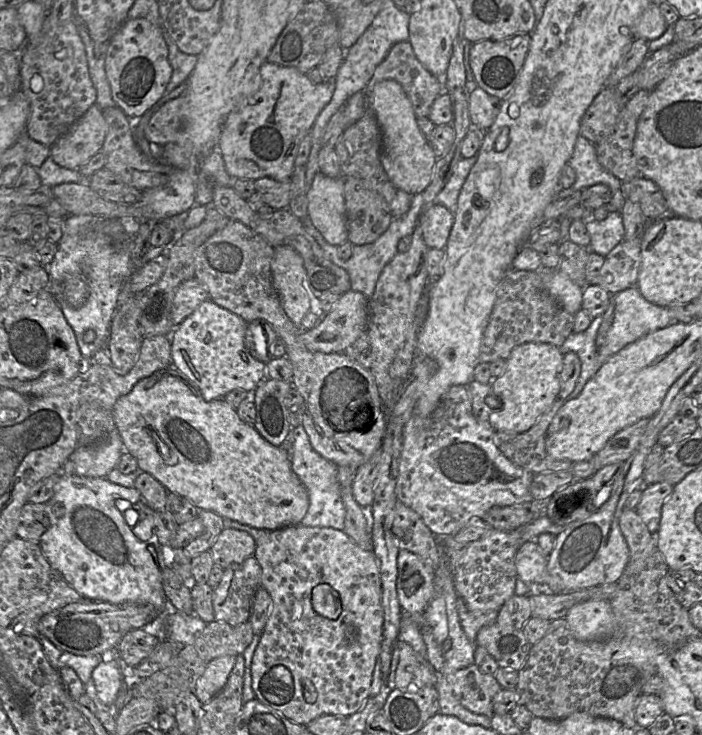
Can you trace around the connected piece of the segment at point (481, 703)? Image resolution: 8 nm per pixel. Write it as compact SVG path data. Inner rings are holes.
M472 664L449 675L448 682L465 708L489 717L494 715L493 699L502 689L494 675L484 674L477 665Z

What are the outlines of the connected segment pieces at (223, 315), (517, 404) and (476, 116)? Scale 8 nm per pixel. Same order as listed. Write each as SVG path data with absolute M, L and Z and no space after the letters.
M206 300L171 333L172 367L195 383L206 401L236 389L254 392L265 377L267 363L254 358L246 347L247 324L238 315Z
M526 342L511 350L504 372L492 379L492 395L486 398L492 409L488 421L495 431L525 432L550 408L560 391L563 356L559 347L548 343Z
M481 87L469 94L469 112L472 125L487 131L500 112L503 99L493 96Z

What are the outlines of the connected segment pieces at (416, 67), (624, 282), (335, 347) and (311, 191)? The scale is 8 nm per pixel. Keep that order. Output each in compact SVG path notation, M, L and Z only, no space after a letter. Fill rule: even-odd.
M409 40L398 42L393 45L385 59L377 66L372 78L363 91L366 95L366 99L373 87L383 80L394 80L402 86L413 105L417 119L429 117L434 101L444 91L443 81L434 76L421 64Z
M623 239L606 257L598 284L611 295L636 286L641 263L642 239Z
M350 290L342 294L320 325L304 330L302 341L308 350L321 353L340 353L351 350L352 345L367 332L369 299L361 292Z
M319 171L307 190L308 217L325 240L335 246L347 240L344 181Z

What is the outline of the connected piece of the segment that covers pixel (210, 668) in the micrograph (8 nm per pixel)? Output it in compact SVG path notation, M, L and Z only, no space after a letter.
M221 656L213 659L198 679L195 694L202 704L208 703L226 685L235 665L235 656Z

